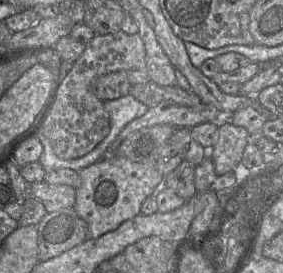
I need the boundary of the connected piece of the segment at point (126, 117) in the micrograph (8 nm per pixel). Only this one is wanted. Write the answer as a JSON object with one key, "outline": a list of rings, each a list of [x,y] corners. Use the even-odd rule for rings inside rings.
{"outline":[[[131,94],[105,101],[104,108],[110,118],[110,132],[104,140],[92,151],[95,154],[106,154],[116,141],[124,127],[134,119],[143,116],[149,109],[145,104],[135,99]]]}

